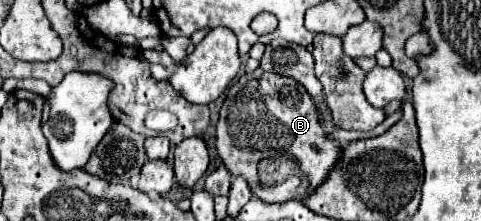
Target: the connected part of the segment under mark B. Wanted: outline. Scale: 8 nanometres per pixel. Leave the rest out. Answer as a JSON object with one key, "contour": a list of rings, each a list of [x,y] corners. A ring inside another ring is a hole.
{"contour":[[[255,69],[239,77],[225,97],[217,121],[217,153],[231,173],[219,165],[205,179],[205,191],[211,195],[229,195],[231,175],[241,175],[247,179],[253,195],[267,203],[283,203],[289,199],[307,199],[307,195],[311,195],[329,177],[335,163],[339,163],[341,145],[339,141],[329,139],[329,133],[321,125],[321,113],[301,83],[279,73]]]}

